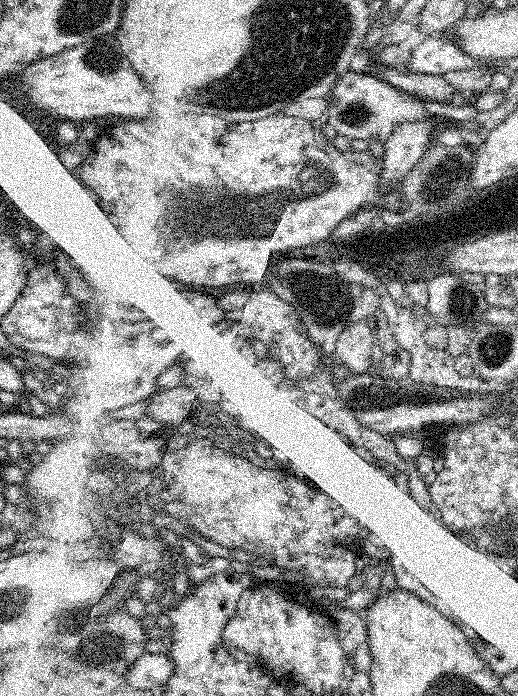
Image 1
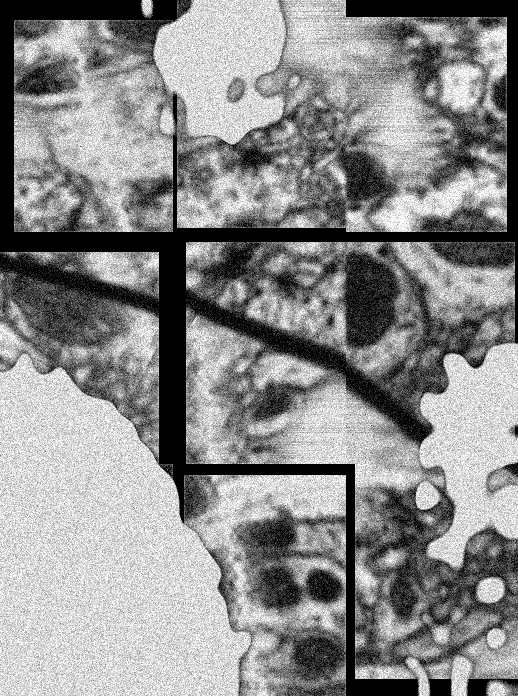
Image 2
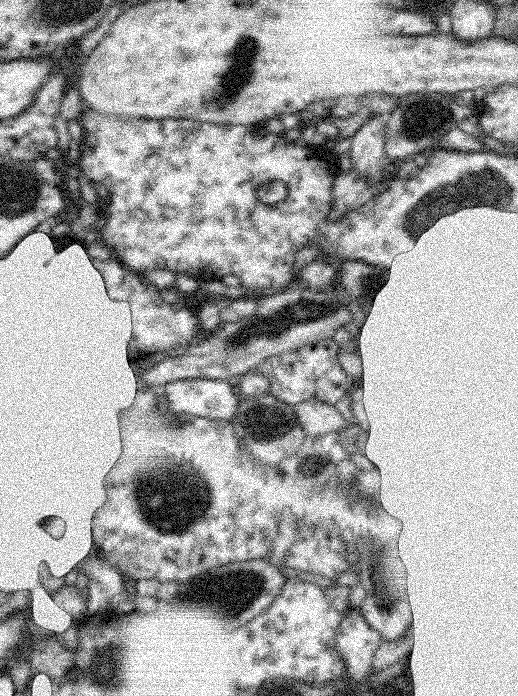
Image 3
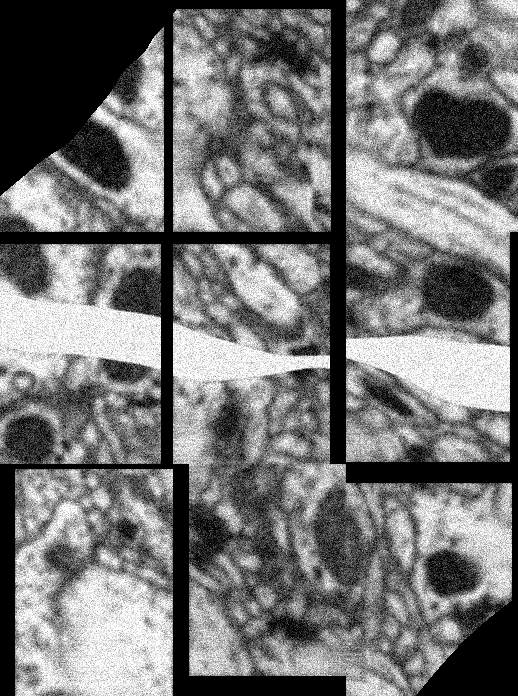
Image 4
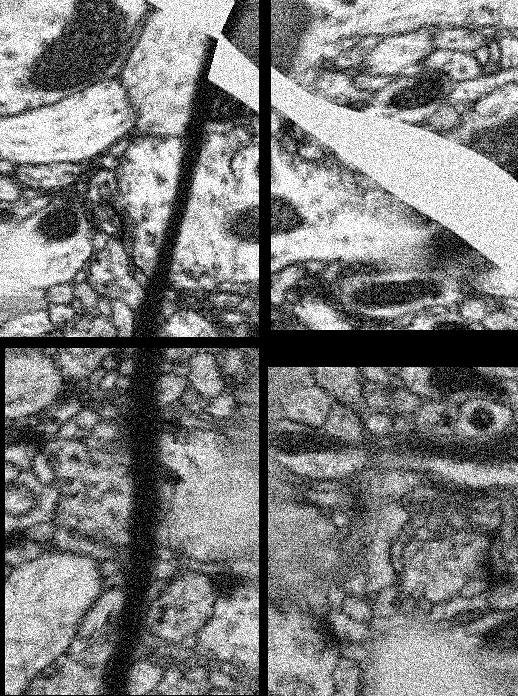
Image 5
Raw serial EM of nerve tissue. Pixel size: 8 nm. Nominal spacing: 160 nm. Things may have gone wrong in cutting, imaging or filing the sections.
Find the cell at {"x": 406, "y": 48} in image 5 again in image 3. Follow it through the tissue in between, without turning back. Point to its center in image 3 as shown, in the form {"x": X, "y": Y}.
{"x": 368, "y": 151}

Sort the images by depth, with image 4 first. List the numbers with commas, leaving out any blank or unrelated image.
4, 2, 3, 5, 1

